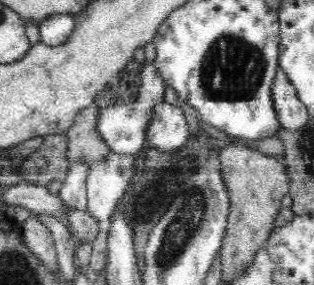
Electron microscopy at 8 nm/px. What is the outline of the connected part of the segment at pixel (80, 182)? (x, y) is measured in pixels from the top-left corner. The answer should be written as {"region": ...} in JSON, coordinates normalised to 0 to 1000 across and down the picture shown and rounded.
{"region":[[[277,568],[226,575],[207,628],[191,656],[191,695],[197,709],[232,740],[274,733],[280,691],[274,681],[274,628],[287,600]]]}

